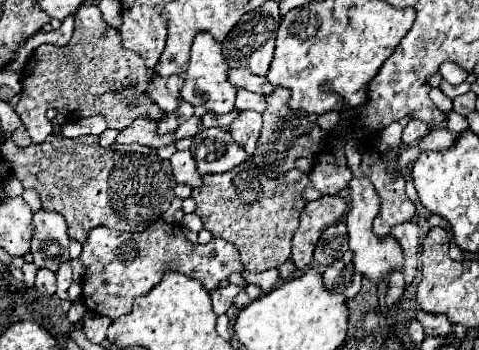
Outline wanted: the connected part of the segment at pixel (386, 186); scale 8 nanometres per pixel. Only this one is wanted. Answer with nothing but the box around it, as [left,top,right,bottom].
[361,153,415,237]

